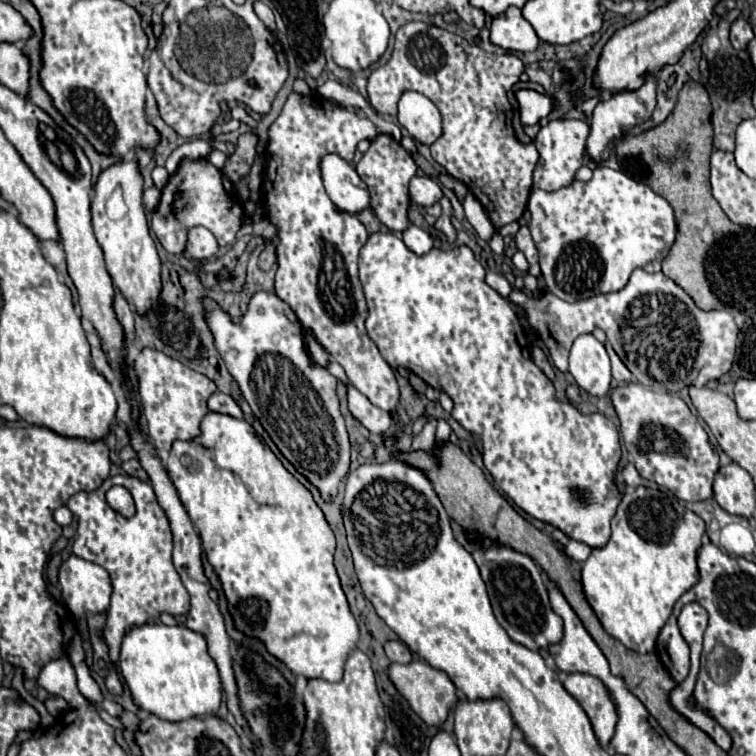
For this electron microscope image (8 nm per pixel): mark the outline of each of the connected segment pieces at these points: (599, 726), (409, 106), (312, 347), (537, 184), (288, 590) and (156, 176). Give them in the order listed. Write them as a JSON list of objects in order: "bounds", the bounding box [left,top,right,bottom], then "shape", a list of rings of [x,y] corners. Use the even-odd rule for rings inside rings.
[{"bounds":[564,672,618,746],"shape":[[[580,672],[568,674],[564,678],[564,688],[580,702],[588,714],[598,742],[602,746],[608,746],[618,722],[616,702],[612,700],[608,688],[598,678]]]},{"bounds":[398,92,442,146],"shape":[[[404,92],[398,104],[398,122],[416,142],[426,146],[432,146],[442,134],[440,112],[430,98],[424,98],[424,94]]]},{"bounds":[306,334,328,366],"shape":[[[306,334],[306,346],[308,346],[308,354],[310,354],[310,358],[316,362],[316,364],[320,364],[320,366],[326,366],[326,362],[328,362],[328,352],[312,338],[312,336],[308,336]]]},{"bounds":[534,120,590,190],"shape":[[[552,120],[538,132],[534,144],[540,152],[540,160],[534,170],[534,188],[558,190],[572,184],[574,174],[584,160],[588,132],[590,132],[590,126],[584,120]]]},{"bounds":[166,412,358,682],"shape":[[[216,412],[204,416],[198,438],[174,442],[166,468],[188,516],[198,528],[206,560],[220,578],[234,626],[246,636],[258,638],[268,654],[286,664],[294,676],[340,682],[346,658],[358,642],[358,624],[334,568],[334,534],[312,494],[286,472],[246,420]],[[270,506],[290,510],[268,510]]]},{"bounds":[152,167,169,191],"shape":[[[155,167],[152,170],[152,179],[154,182],[154,186],[159,190],[162,191],[162,188],[166,185],[166,182],[169,179],[169,174],[164,167]]]}]

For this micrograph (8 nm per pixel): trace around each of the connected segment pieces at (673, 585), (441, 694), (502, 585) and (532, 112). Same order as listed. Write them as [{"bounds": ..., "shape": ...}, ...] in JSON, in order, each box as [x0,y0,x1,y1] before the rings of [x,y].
[{"bounds":[582,486,704,654],"shape":[[[638,486],[636,490],[624,494],[618,512],[612,518],[610,542],[604,548],[592,550],[590,558],[582,566],[582,586],[586,592],[586,600],[610,636],[614,636],[634,652],[646,654],[654,650],[658,632],[672,614],[676,600],[700,582],[696,556],[702,546],[702,536],[704,520],[686,510],[676,496],[644,486]]]},{"bounds":[388,658,456,726],"shape":[[[414,658],[408,664],[390,664],[388,666],[388,676],[392,680],[392,684],[398,688],[398,692],[408,700],[410,708],[430,726],[440,726],[446,716],[448,716],[448,708],[456,704],[456,694],[454,694],[454,684],[448,678],[448,674],[444,674],[442,670],[436,670],[432,666],[428,666],[428,662]]]},{"bounds":[472,546,562,650],"shape":[[[488,546],[474,550],[472,556],[478,564],[482,580],[486,582],[494,616],[514,642],[530,650],[548,648],[550,644],[560,642],[562,618],[552,612],[546,580],[528,554],[522,554],[510,546]]]},{"bounds":[516,90,552,126],"shape":[[[520,90],[516,96],[520,104],[520,120],[524,126],[536,124],[552,110],[552,98],[548,94],[538,94],[534,90]]]}]

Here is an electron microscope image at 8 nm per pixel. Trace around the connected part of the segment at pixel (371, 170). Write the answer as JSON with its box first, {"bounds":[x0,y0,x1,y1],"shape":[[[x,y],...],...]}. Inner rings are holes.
{"bounds":[356,134,418,232],"shape":[[[380,134],[372,140],[368,152],[362,156],[362,160],[356,164],[358,176],[368,184],[370,196],[372,196],[372,210],[380,218],[380,222],[392,230],[392,232],[404,232],[408,228],[408,206],[410,206],[410,194],[408,194],[408,182],[416,174],[418,166],[414,164],[412,156],[386,134]]]}

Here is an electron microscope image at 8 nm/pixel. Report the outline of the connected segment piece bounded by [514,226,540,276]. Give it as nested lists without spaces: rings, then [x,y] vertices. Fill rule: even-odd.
[[[522,226],[516,236],[514,236],[514,242],[516,242],[516,248],[526,256],[526,260],[530,262],[530,274],[534,276],[540,276],[540,266],[538,266],[538,250],[532,242],[532,236],[530,236],[530,230],[528,226]]]

